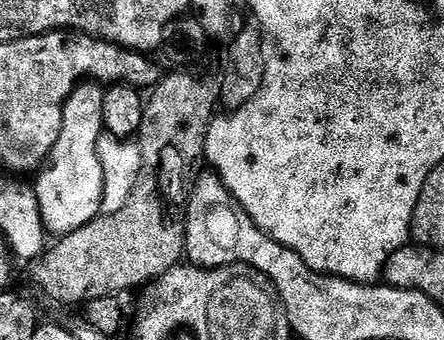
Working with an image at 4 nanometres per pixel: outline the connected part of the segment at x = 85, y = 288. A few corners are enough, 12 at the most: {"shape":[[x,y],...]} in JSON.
{"shape":[[164,73],[120,210],[62,235],[31,278],[55,302],[146,287],[184,261],[191,169],[217,86]]}

